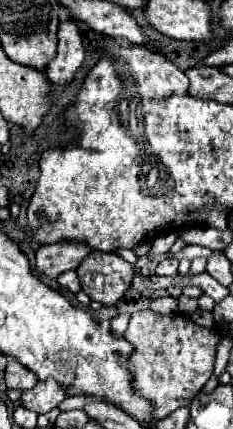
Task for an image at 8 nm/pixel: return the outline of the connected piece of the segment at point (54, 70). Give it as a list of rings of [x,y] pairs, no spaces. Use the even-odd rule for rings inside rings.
[[[72,19],[64,21],[58,31],[58,55],[48,63],[46,77],[52,85],[68,85],[84,63],[86,49],[82,35]]]

